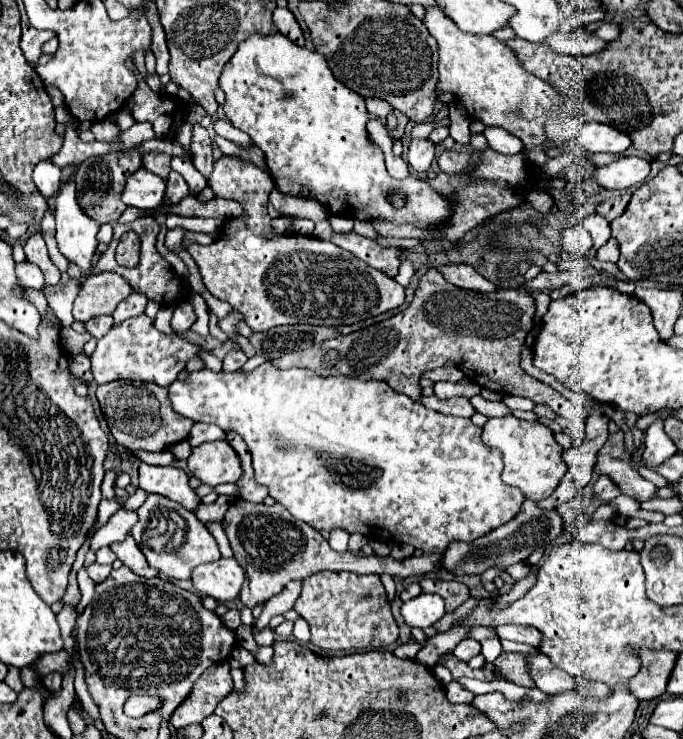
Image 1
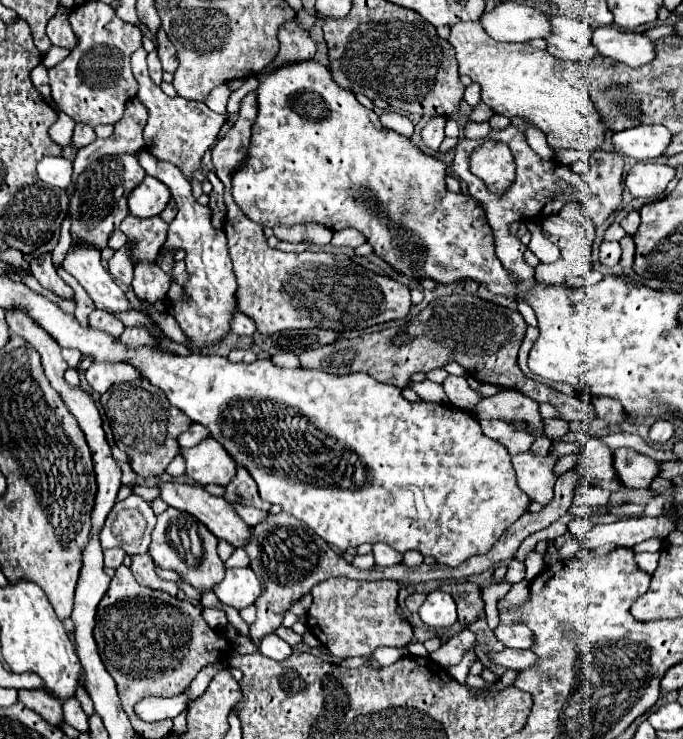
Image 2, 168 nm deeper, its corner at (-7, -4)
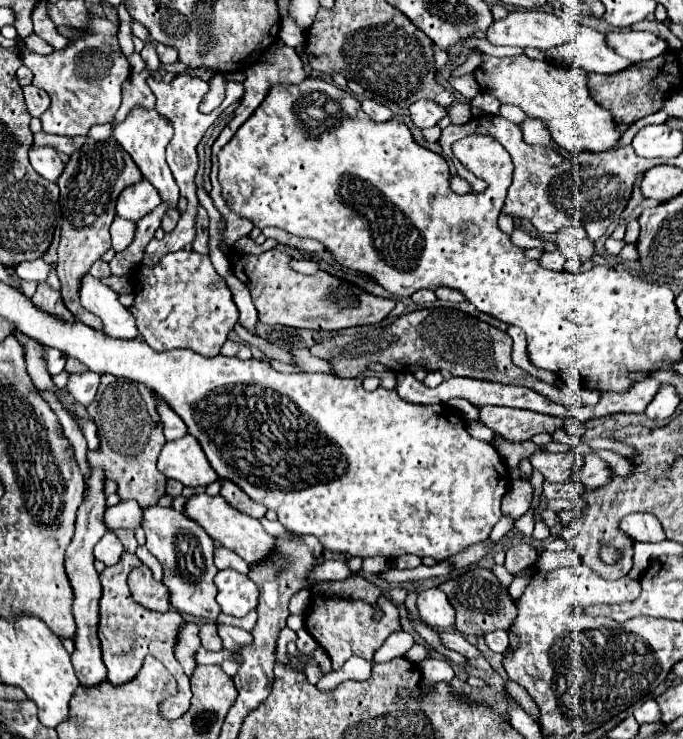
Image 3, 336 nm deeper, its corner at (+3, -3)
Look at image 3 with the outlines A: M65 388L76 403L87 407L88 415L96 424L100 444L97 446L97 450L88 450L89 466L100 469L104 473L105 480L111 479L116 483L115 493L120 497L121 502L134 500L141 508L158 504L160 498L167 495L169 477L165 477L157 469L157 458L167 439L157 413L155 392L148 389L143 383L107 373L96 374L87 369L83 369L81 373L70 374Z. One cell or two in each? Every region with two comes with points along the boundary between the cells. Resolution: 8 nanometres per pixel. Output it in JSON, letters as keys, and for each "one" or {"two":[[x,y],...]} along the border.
{"A":{"two":[[100,374],[94,398],[86,406]]}}

